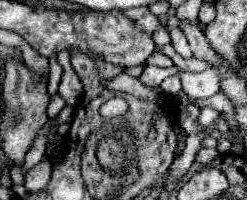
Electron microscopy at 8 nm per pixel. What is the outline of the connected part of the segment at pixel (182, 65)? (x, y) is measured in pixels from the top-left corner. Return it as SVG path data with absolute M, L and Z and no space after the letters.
M167 44L167 46L157 46L155 50L161 52L161 54L165 54L165 56L169 56L169 58L173 60L173 64L175 64L179 70L183 70L183 72L203 72L203 70L209 68L209 64L207 64L205 60L197 60L197 58L185 60L185 58L181 58L181 56L173 50L171 44Z

